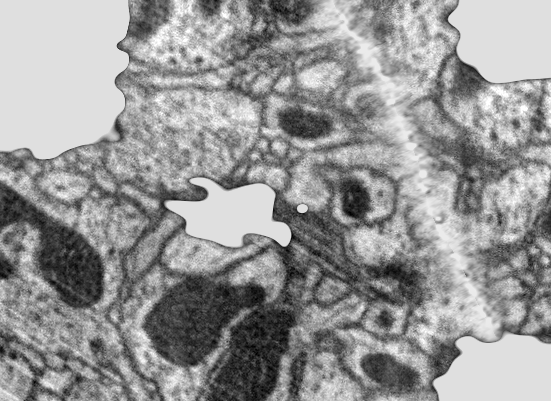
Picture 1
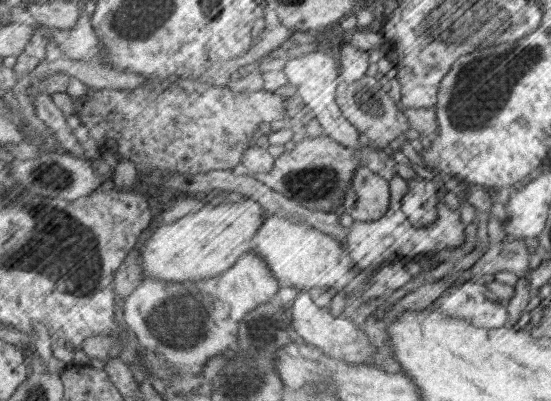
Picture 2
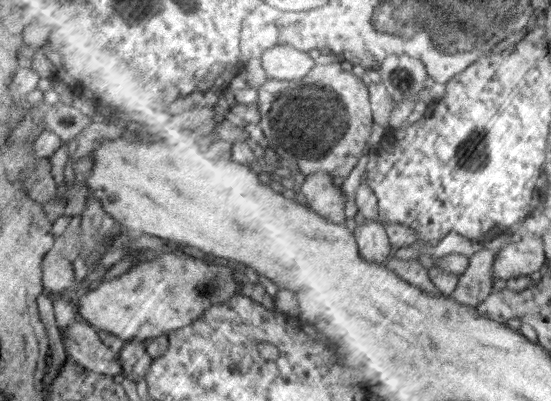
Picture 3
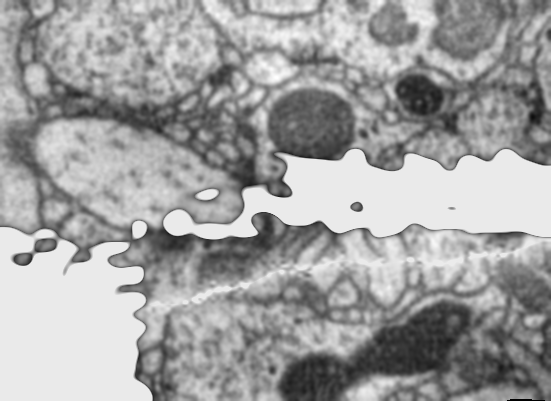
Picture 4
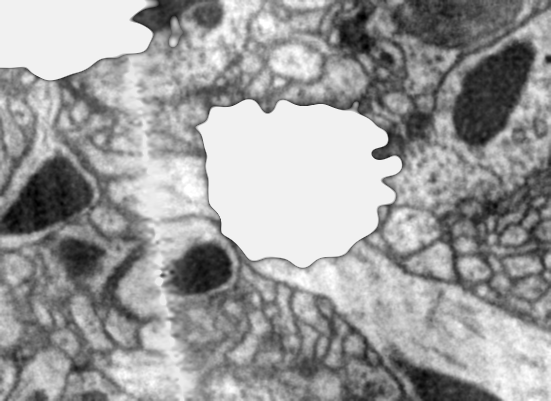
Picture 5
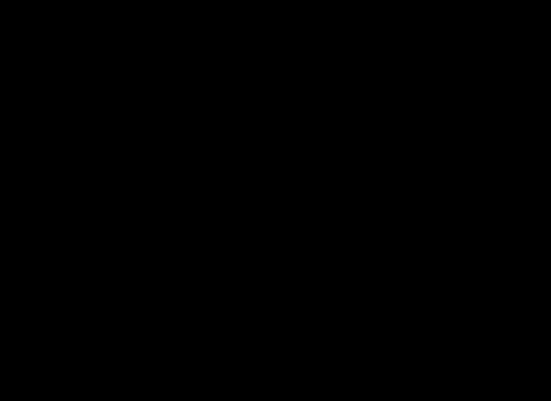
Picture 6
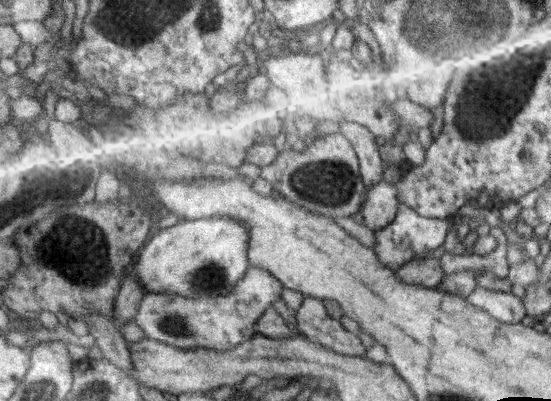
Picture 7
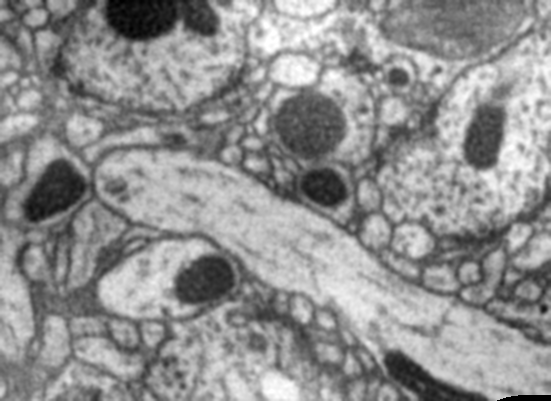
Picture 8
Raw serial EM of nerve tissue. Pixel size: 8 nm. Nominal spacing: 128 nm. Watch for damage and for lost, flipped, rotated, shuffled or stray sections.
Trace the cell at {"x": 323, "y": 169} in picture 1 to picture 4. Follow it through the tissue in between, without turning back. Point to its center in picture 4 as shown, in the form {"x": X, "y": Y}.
{"x": 387, "y": 282}

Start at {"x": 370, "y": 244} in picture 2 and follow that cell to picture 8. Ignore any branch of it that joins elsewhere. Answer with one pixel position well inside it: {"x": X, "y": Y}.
{"x": 412, "y": 240}

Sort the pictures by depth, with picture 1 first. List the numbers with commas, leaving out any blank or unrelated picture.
1, 2, 7, 5, 8, 3, 4

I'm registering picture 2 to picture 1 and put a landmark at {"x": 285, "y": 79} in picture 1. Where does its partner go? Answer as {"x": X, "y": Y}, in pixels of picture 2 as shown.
{"x": 281, "y": 71}

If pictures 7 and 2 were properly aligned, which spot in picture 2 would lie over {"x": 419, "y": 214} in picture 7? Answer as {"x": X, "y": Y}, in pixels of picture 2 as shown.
{"x": 411, "y": 215}

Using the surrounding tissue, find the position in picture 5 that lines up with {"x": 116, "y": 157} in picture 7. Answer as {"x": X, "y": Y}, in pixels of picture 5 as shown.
{"x": 111, "y": 174}

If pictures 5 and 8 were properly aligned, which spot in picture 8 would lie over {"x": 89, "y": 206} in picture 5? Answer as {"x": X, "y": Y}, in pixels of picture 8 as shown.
{"x": 88, "y": 196}

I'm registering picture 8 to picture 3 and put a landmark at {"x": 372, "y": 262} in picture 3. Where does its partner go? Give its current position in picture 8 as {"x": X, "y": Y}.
{"x": 378, "y": 268}

